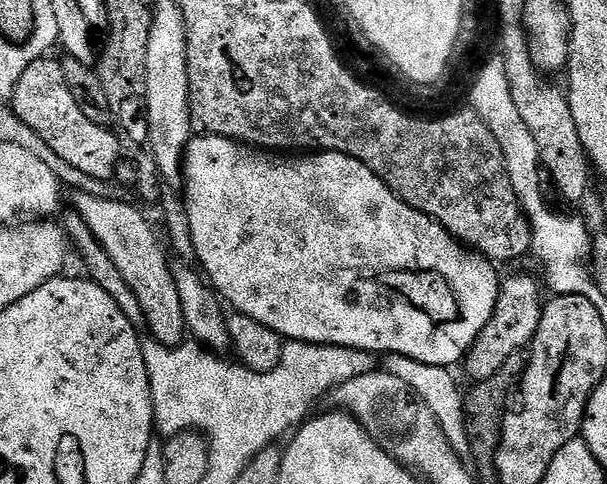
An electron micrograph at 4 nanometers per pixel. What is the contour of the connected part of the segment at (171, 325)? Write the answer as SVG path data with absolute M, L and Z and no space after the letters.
M79 194L76 208L88 223L102 247L112 259L120 276L128 288L140 301L146 318L145 330L165 347L175 348L187 338L184 305L180 305L180 289L174 280L172 267L166 264L166 255L158 244L158 235L150 228L150 223L130 203L122 203L121 198L101 199Z

